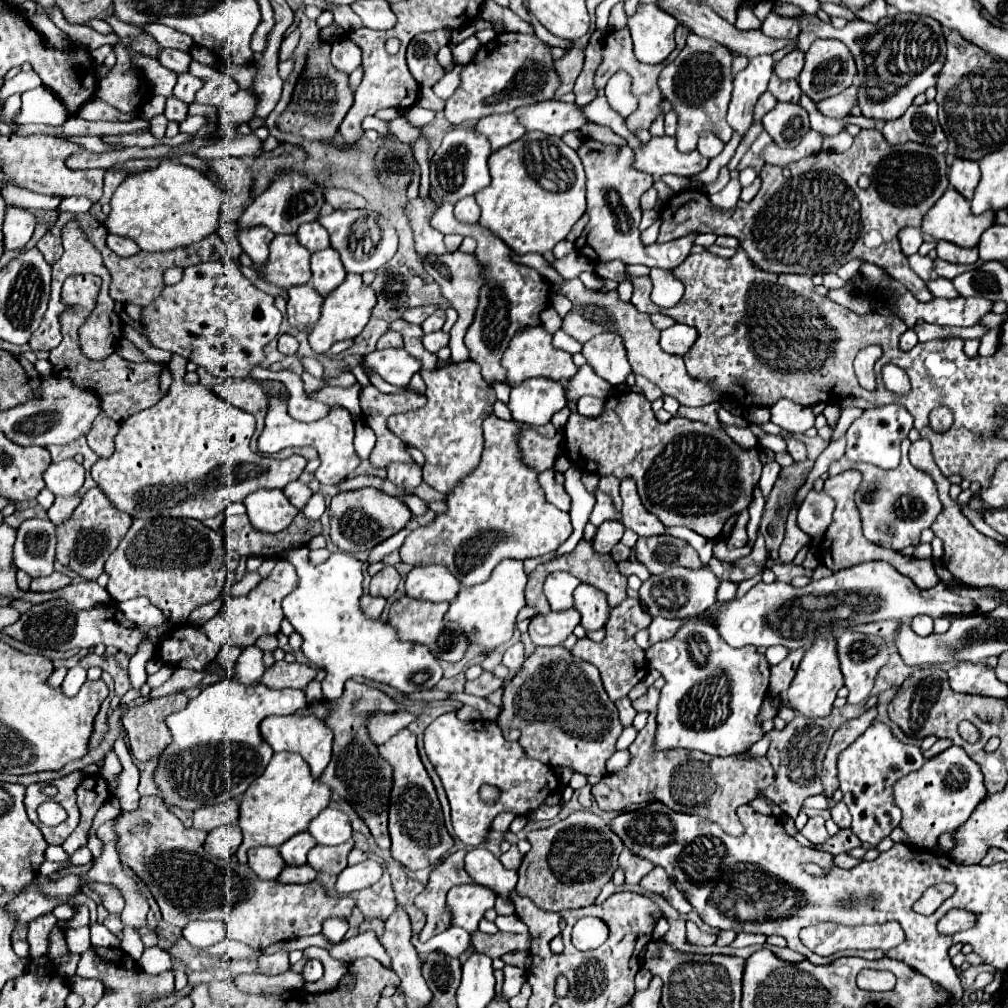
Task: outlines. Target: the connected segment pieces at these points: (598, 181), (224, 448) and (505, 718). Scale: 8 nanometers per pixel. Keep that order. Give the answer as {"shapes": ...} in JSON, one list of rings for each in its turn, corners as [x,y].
{"shapes":[[[[586,139],[582,147],[578,149],[578,157],[582,159],[584,171],[586,171],[586,187],[590,187],[590,193],[586,193],[588,199],[588,215],[590,221],[584,227],[584,233],[578,243],[578,251],[588,257],[590,261],[612,261],[620,259],[626,265],[646,265],[646,267],[660,267],[660,269],[676,269],[690,253],[694,237],[686,235],[682,239],[674,239],[670,243],[654,243],[644,245],[640,239],[638,228],[642,218],[640,208],[640,195],[650,187],[650,177],[642,171],[634,171],[630,167],[632,149],[630,147],[616,147],[616,145],[604,145],[594,139]]],[[[172,355],[170,373],[172,385],[168,393],[150,409],[140,411],[126,421],[120,423],[120,431],[114,437],[114,453],[108,459],[98,459],[92,465],[92,477],[98,489],[110,499],[110,503],[128,513],[132,519],[156,519],[156,517],[190,517],[204,521],[208,517],[216,517],[230,503],[244,501],[246,495],[268,487],[268,489],[284,489],[290,481],[296,481],[304,467],[306,459],[292,455],[284,461],[264,457],[250,449],[250,439],[254,433],[254,417],[246,411],[238,411],[224,399],[218,399],[204,385],[188,385],[184,383],[186,375],[186,359],[180,355]]],[[[562,645],[536,647],[526,657],[522,671],[504,687],[502,711],[496,723],[502,729],[516,727],[522,731],[520,745],[526,755],[598,777],[606,773],[606,759],[614,753],[614,743],[622,733],[618,711],[602,687],[598,669],[574,657]]]]}

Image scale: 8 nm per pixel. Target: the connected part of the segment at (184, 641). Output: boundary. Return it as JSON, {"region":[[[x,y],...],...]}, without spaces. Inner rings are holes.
{"region":[[[278,561],[272,573],[266,579],[260,579],[260,583],[246,595],[240,597],[230,597],[222,609],[212,617],[208,623],[194,627],[194,625],[180,625],[176,627],[168,639],[158,649],[158,655],[164,663],[172,667],[184,667],[192,671],[206,671],[208,665],[216,659],[222,647],[226,645],[238,645],[238,647],[248,647],[254,645],[258,637],[272,633],[276,635],[280,631],[280,623],[284,619],[282,615],[282,599],[294,591],[296,587],[296,571],[292,563]]]}

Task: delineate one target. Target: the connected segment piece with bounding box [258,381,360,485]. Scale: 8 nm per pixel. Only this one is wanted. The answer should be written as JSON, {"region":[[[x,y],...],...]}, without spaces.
{"region":[[[262,381],[262,385],[266,389],[274,391],[274,395],[270,395],[270,411],[266,415],[266,427],[258,439],[258,449],[262,453],[276,453],[286,447],[302,447],[302,445],[314,447],[322,459],[322,465],[316,471],[316,479],[322,485],[338,485],[360,465],[360,459],[352,445],[355,422],[352,421],[352,417],[346,409],[332,407],[330,415],[326,415],[324,419],[314,421],[314,423],[300,423],[288,415],[288,397],[290,397],[288,389],[278,381]]]}

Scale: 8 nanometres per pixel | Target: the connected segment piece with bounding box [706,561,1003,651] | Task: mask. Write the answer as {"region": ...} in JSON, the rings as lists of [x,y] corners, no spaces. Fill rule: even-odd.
{"region":[[[868,561],[840,569],[826,579],[810,581],[802,589],[780,581],[774,581],[772,585],[758,583],[742,599],[734,599],[720,609],[706,611],[706,617],[730,647],[784,645],[786,649],[794,651],[800,647],[810,647],[820,635],[824,635],[824,629],[826,633],[844,631],[854,625],[884,619],[910,621],[916,615],[930,615],[932,619],[948,615],[986,615],[1002,603],[998,597],[984,595],[978,589],[922,591],[910,578],[900,575],[890,563],[882,565],[878,575],[872,579],[872,561]]]}

